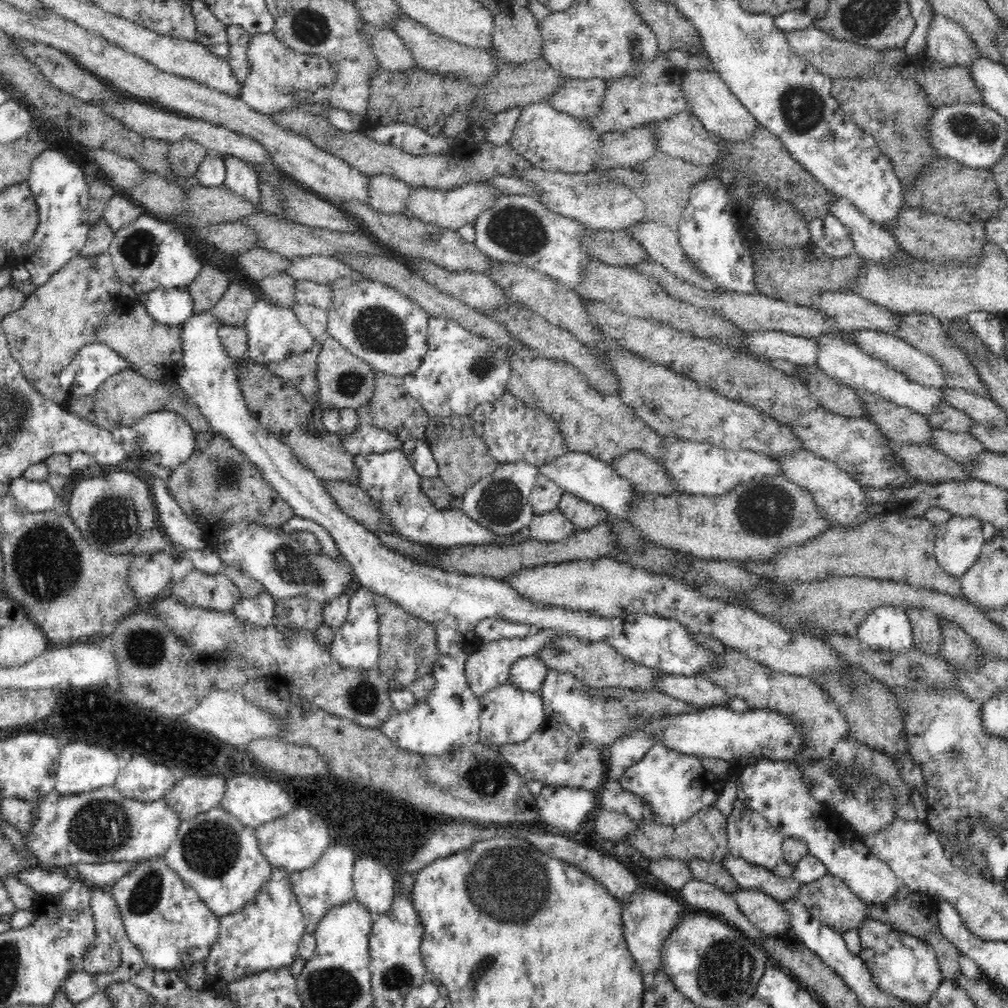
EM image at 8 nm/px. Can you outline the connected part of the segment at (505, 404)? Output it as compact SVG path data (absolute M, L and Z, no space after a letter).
M508 390L493 402L492 414L483 422L483 438L490 455L500 464L527 462L540 467L570 452L556 420L542 409L528 407L521 398Z

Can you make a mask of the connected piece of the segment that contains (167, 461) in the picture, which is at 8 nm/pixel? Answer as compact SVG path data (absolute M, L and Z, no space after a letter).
M151 412L139 419L133 427L138 435L137 451L142 456L142 462L150 462L164 468L175 469L186 462L195 451L197 433L182 416L175 412Z

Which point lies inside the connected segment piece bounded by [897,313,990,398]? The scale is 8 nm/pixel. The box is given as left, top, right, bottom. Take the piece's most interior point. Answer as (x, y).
(926, 333)

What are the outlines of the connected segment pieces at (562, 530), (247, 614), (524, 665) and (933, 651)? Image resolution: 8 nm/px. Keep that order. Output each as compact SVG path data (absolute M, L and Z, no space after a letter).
M558 509L534 515L529 524L530 540L562 542L574 534L575 526Z
M264 590L255 597L237 600L231 608L231 615L244 624L266 628L274 618L275 599L272 594Z
M535 654L520 657L510 667L507 683L523 691L539 692L548 669Z
M910 608L907 613L915 648L930 656L940 656L942 629L940 629L939 617L927 608Z

